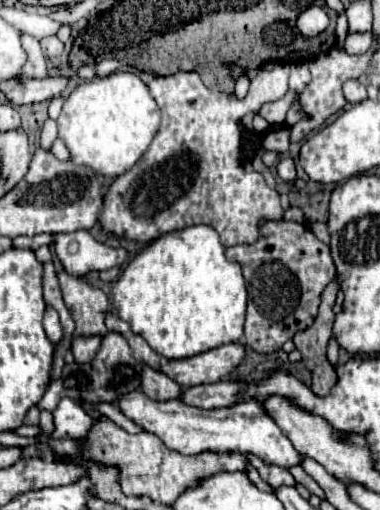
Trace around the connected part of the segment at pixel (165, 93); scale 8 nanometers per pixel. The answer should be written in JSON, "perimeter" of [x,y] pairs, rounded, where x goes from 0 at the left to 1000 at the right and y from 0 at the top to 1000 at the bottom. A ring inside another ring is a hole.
{"perimeter":[[[726,125],[716,137],[689,133],[637,196],[611,184],[558,180],[521,141],[411,149],[389,173],[426,216],[421,255],[395,294],[279,373],[274,420],[263,420],[268,451],[384,478],[442,455],[547,439],[579,459],[589,486],[668,478],[684,431],[737,431],[747,412],[732,376],[705,369],[689,341],[647,337],[632,322],[632,239],[653,220],[674,224],[700,200],[737,196],[753,184],[758,137],[758,125]]]}

